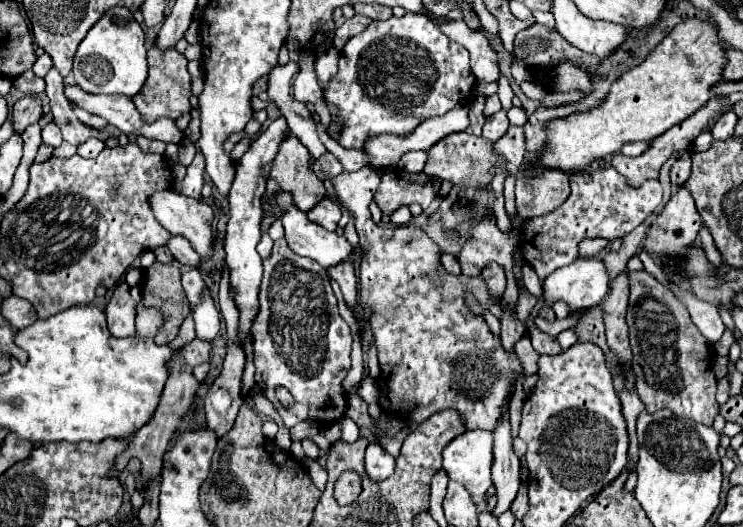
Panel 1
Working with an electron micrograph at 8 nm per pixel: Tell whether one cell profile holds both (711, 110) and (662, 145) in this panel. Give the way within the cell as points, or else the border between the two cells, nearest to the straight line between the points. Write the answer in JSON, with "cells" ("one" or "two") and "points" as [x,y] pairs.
{"cells":"one","points":[[680,134]]}

